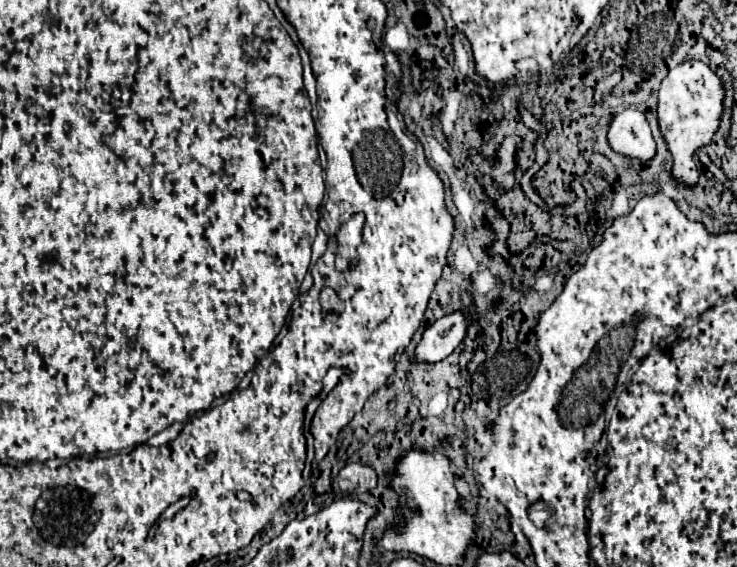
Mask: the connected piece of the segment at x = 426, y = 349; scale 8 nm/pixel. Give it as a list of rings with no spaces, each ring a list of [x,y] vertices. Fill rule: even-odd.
[[[462,310],[442,316],[422,334],[422,342],[416,348],[420,362],[438,362],[456,350],[468,334],[468,316]]]

